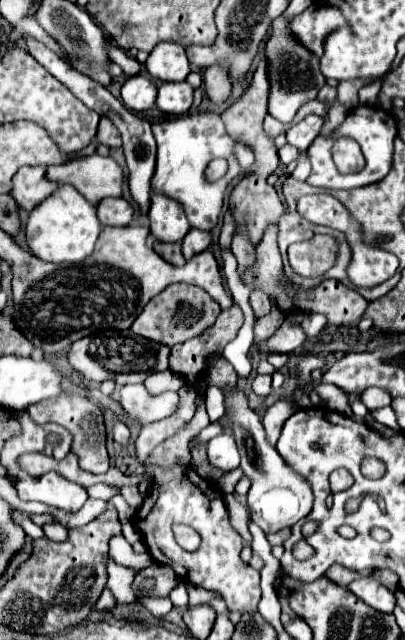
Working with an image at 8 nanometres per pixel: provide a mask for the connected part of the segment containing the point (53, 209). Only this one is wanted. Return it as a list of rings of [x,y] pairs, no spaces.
[[[61,184],[49,198],[39,202],[27,220],[25,236],[29,250],[45,262],[83,262],[93,254],[99,238],[101,224],[95,214],[95,206],[89,204],[73,186]]]

